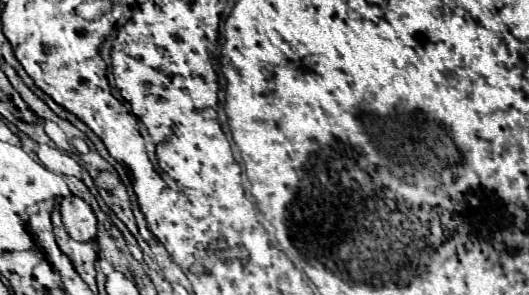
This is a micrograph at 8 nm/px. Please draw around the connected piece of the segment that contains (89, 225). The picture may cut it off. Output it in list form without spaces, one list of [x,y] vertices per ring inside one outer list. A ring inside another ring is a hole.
[[[76,195],[60,199],[60,213],[64,229],[72,239],[92,241],[96,237],[96,215],[92,213],[92,207],[84,199]]]

